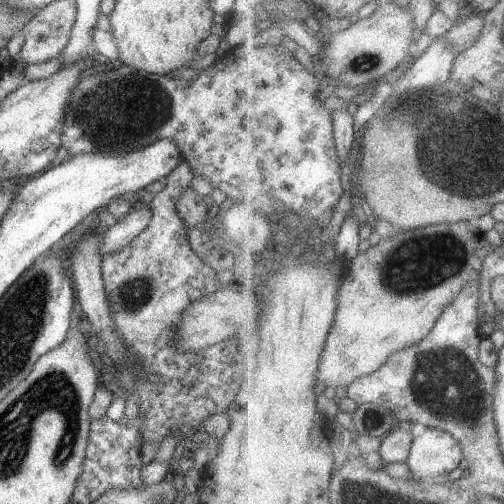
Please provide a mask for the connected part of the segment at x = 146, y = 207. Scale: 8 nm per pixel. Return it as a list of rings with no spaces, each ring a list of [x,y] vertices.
[[[136,204],[132,213],[128,213],[121,221],[108,228],[103,236],[103,243],[100,249],[101,255],[115,254],[117,250],[132,242],[136,235],[150,224],[153,217],[151,204]]]

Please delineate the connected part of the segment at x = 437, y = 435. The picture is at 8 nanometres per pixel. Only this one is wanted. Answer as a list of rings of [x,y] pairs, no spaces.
[[[429,427],[415,440],[407,463],[412,467],[416,479],[425,483],[430,480],[439,482],[443,476],[460,468],[464,458],[463,444],[456,436]]]

